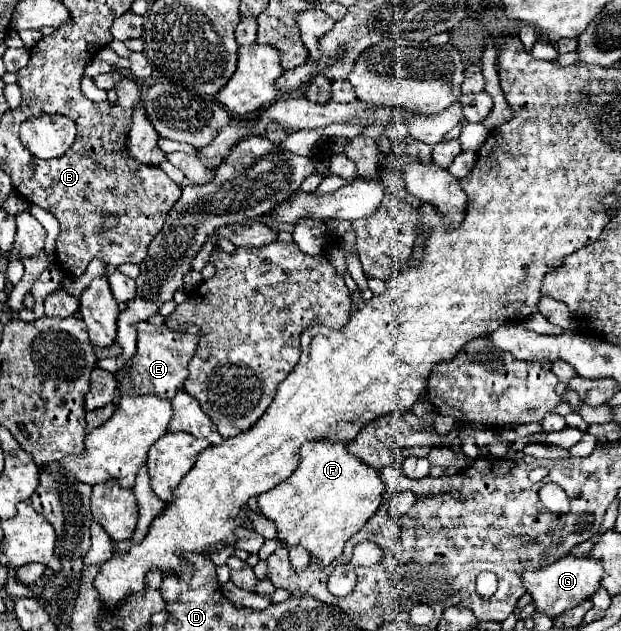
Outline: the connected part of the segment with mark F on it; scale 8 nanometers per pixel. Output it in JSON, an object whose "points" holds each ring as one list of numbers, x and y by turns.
{"points":[[320,440,320,442,306,442,300,448,300,464,292,472,292,478,278,484,270,492,260,494,256,500,264,518,276,524,276,530,278,530,276,538,284,548,290,550,294,546,302,546,308,550,312,560,318,560,320,568,326,568,330,562,334,562,342,554,344,544,380,508,382,494,384,494,384,482,380,480,380,474,374,468,364,466,358,458,354,458,348,452,346,444,340,444,340,442,332,444,332,442]]}

